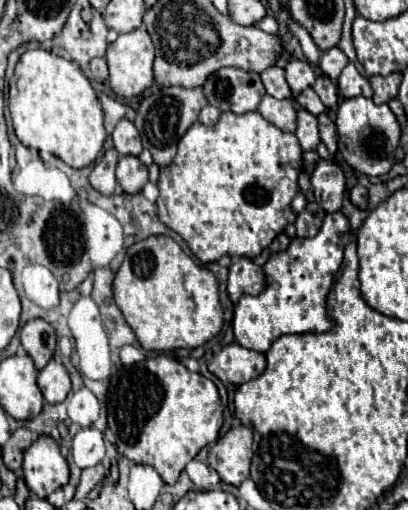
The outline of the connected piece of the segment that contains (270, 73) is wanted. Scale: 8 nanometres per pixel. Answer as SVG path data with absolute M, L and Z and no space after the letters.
M273 65L273 67L265 69L261 73L261 81L263 81L263 85L265 85L265 89L271 97L275 97L275 99L293 99L291 89L285 81L285 69L283 67Z

